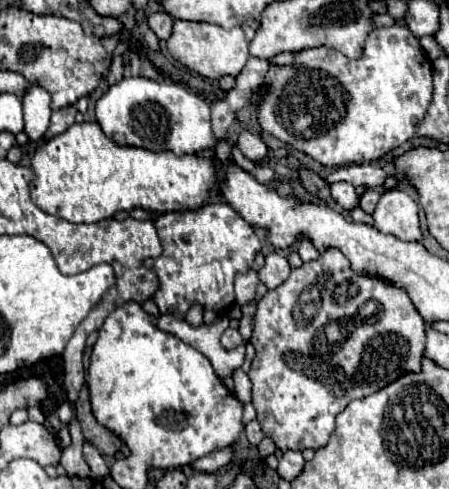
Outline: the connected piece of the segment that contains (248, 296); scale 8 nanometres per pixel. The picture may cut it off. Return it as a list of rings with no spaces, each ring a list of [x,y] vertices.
[[[253,269],[249,273],[243,273],[241,277],[237,277],[237,281],[235,281],[237,305],[247,305],[249,301],[255,299],[257,283],[259,283],[259,279],[257,279],[257,273]]]

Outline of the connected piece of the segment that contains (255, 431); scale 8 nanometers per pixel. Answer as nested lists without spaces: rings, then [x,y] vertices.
[[[253,419],[253,421],[249,421],[249,423],[245,425],[245,433],[247,433],[249,443],[259,445],[259,441],[261,441],[261,437],[263,437],[263,431],[261,431],[261,425],[259,425],[255,419]]]

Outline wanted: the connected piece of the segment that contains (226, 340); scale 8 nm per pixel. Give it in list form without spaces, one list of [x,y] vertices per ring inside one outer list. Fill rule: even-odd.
[[[227,329],[227,331],[221,335],[221,347],[227,349],[227,351],[235,349],[235,347],[241,345],[241,343],[243,343],[243,339],[241,339],[241,335],[239,335],[237,329]]]

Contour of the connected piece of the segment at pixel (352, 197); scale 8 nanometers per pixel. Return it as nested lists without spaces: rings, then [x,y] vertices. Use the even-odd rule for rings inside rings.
[[[331,183],[330,184],[330,193],[332,199],[336,203],[341,203],[341,207],[349,211],[357,205],[357,193],[355,193],[355,187],[351,183]]]

